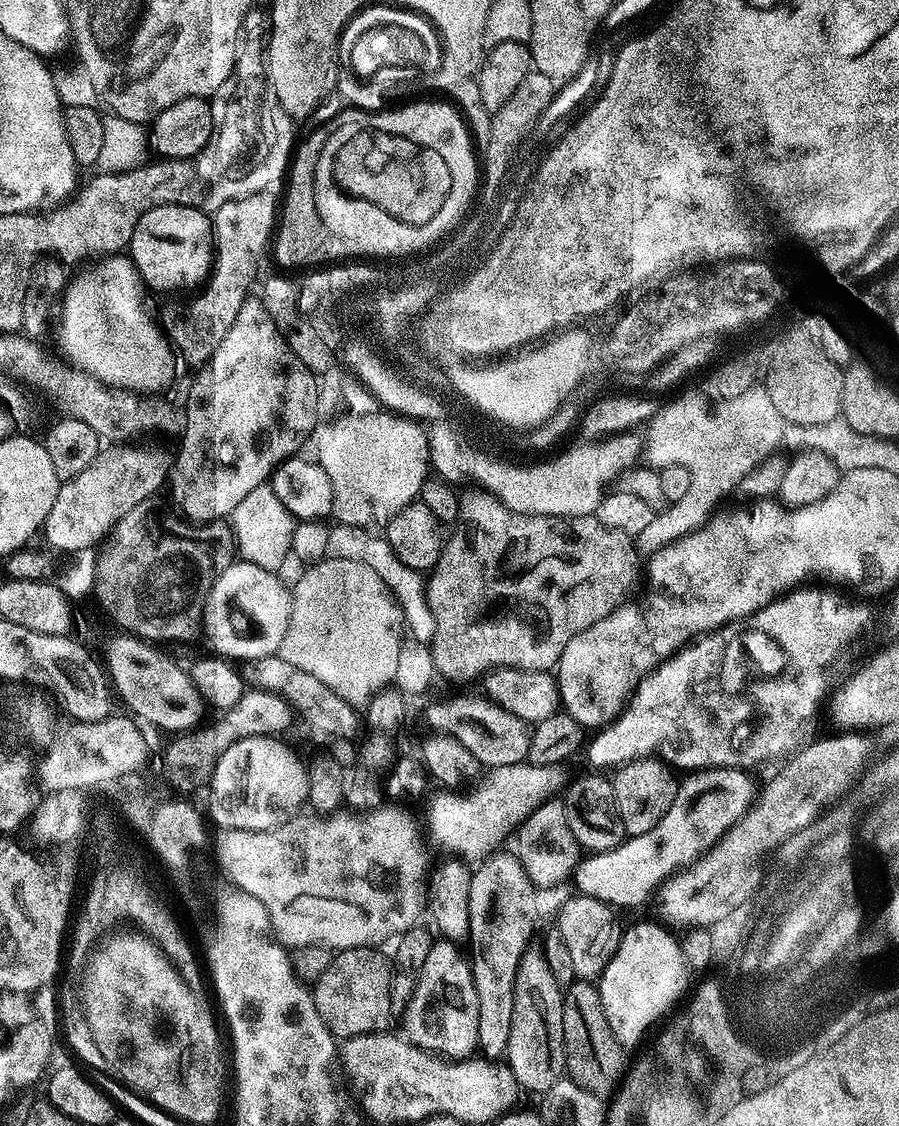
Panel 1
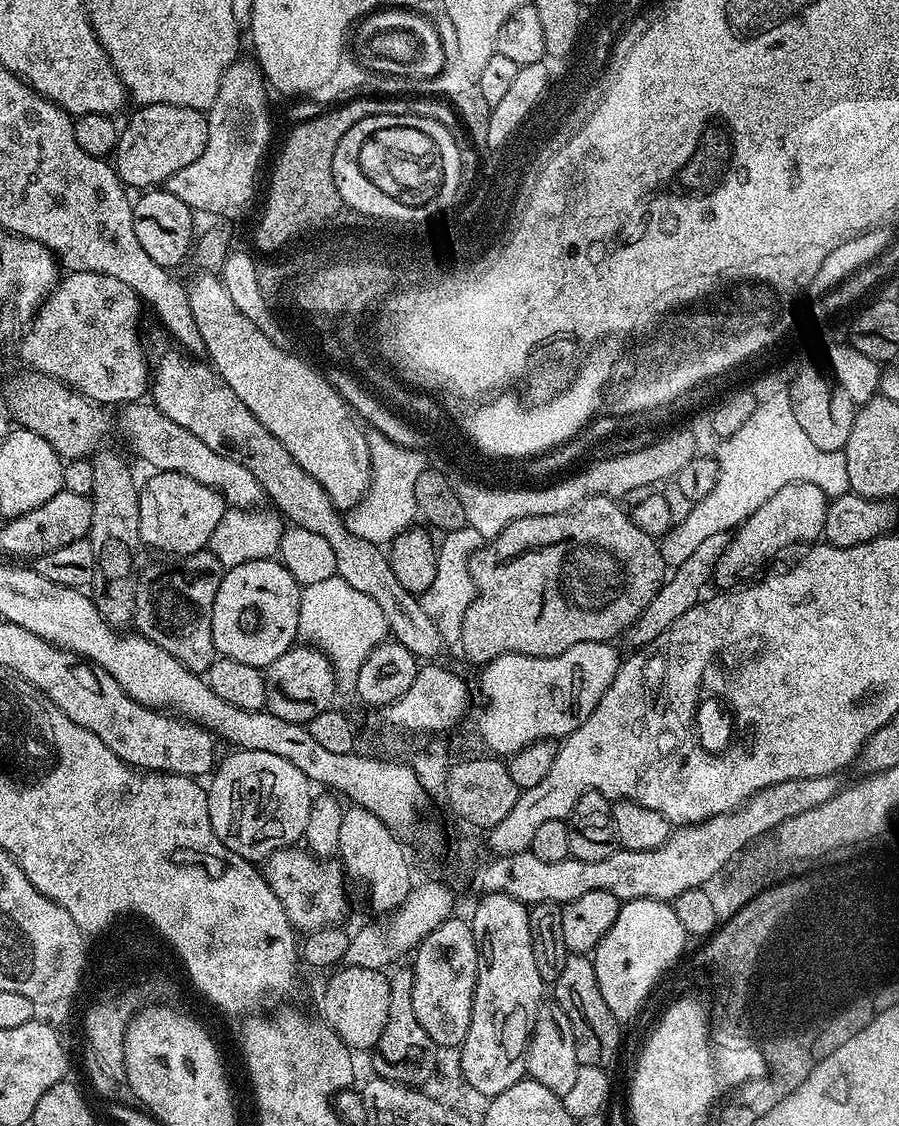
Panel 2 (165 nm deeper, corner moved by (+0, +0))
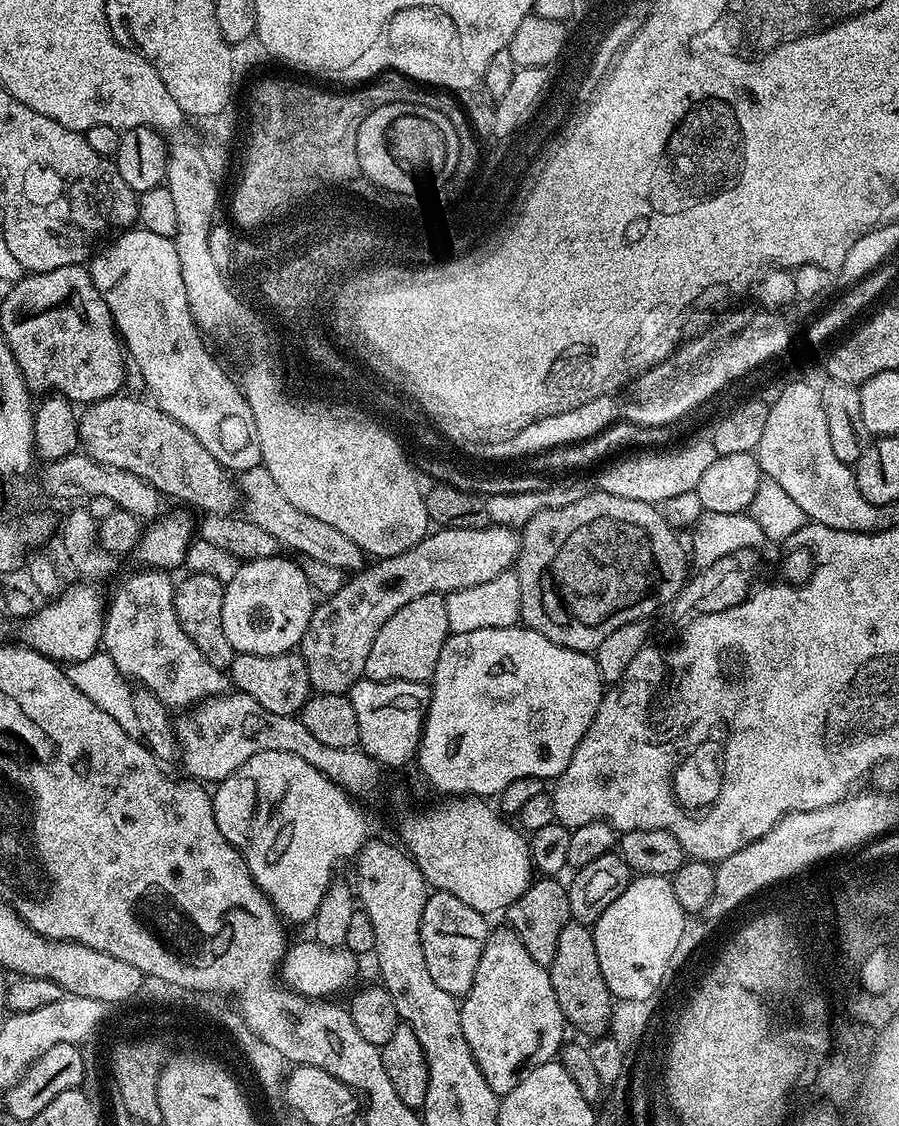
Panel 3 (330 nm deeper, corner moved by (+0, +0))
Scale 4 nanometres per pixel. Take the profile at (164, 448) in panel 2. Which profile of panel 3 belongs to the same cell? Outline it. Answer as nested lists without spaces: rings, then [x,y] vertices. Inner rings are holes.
[[[263,466],[239,473],[238,496],[242,501],[243,515],[252,520],[254,526],[262,526],[262,530],[274,534],[274,538],[285,549],[293,548],[294,551],[301,552],[301,557],[326,562],[326,566],[334,566],[346,574],[355,574],[365,567],[366,553],[358,545],[350,542],[342,530],[334,530],[334,526],[321,522],[318,518],[310,518],[310,514],[298,510],[298,506],[292,505],[286,499],[286,494],[278,490],[274,478],[270,478]]]

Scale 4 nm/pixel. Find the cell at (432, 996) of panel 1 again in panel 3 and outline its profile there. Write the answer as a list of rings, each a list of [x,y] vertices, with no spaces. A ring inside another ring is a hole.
[[[433,891],[422,910],[420,941],[422,954],[426,954],[426,966],[434,977],[434,983],[446,994],[457,998],[467,996],[470,986],[474,986],[474,974],[478,970],[478,958],[486,946],[490,931],[485,913],[466,906],[454,894]]]

